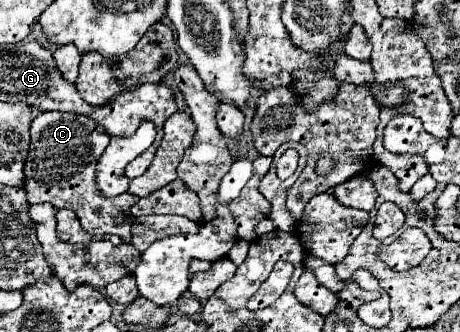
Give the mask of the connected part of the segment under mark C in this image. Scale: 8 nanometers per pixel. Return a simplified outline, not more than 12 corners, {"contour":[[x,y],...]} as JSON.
{"contour":[[39,113],[27,201],[73,209],[89,235],[131,241],[135,199],[105,199],[109,135],[85,115]]}

